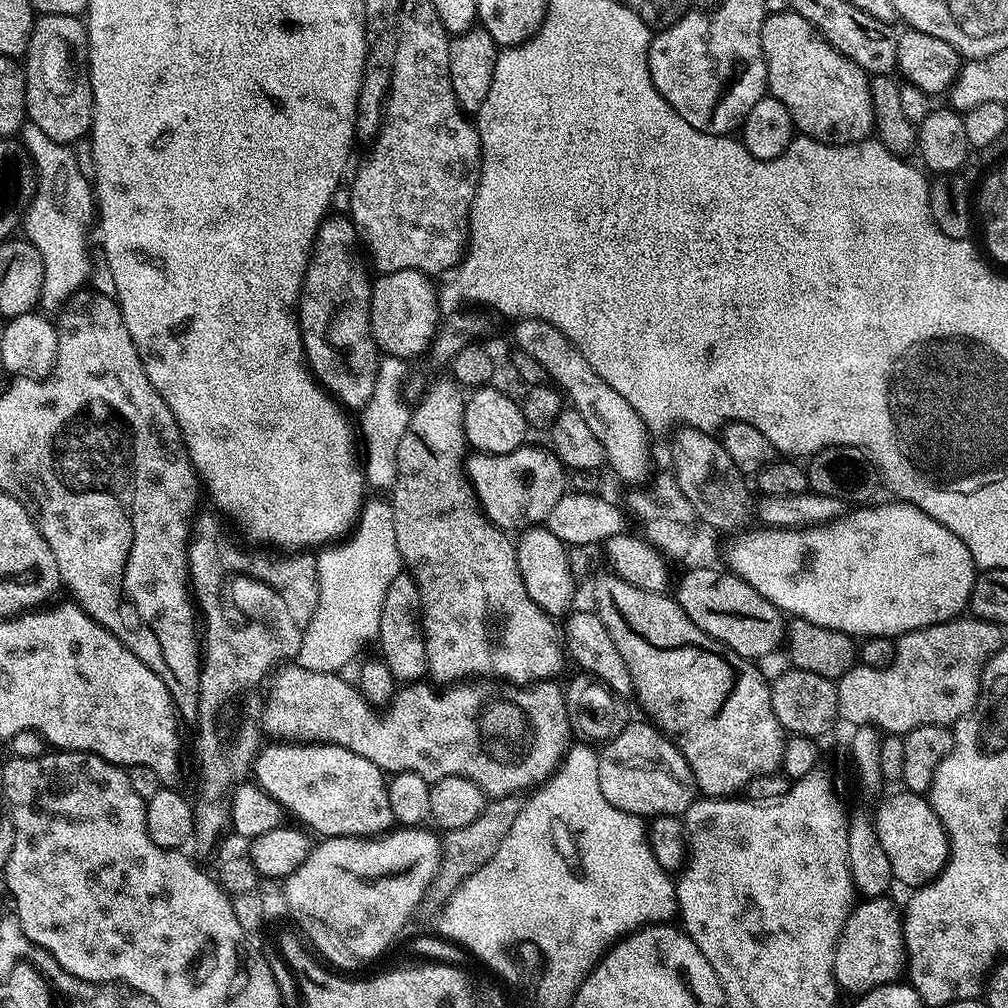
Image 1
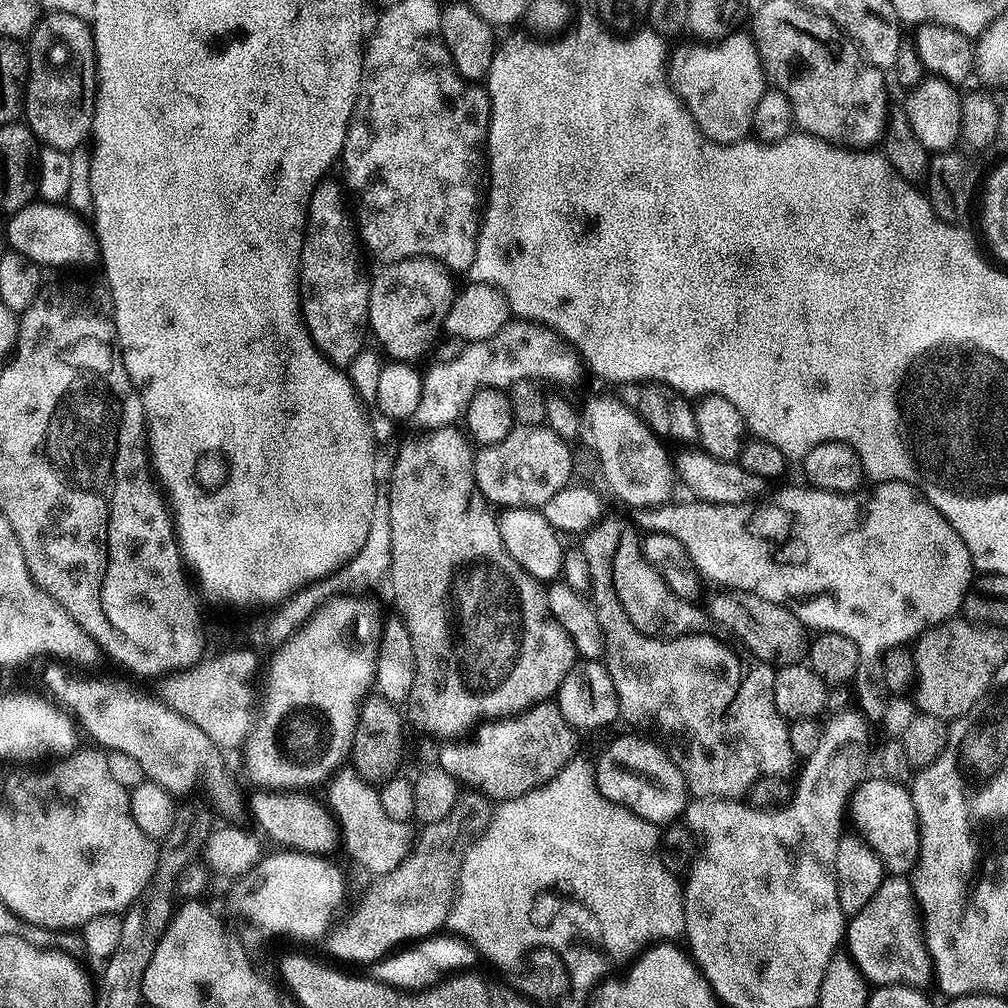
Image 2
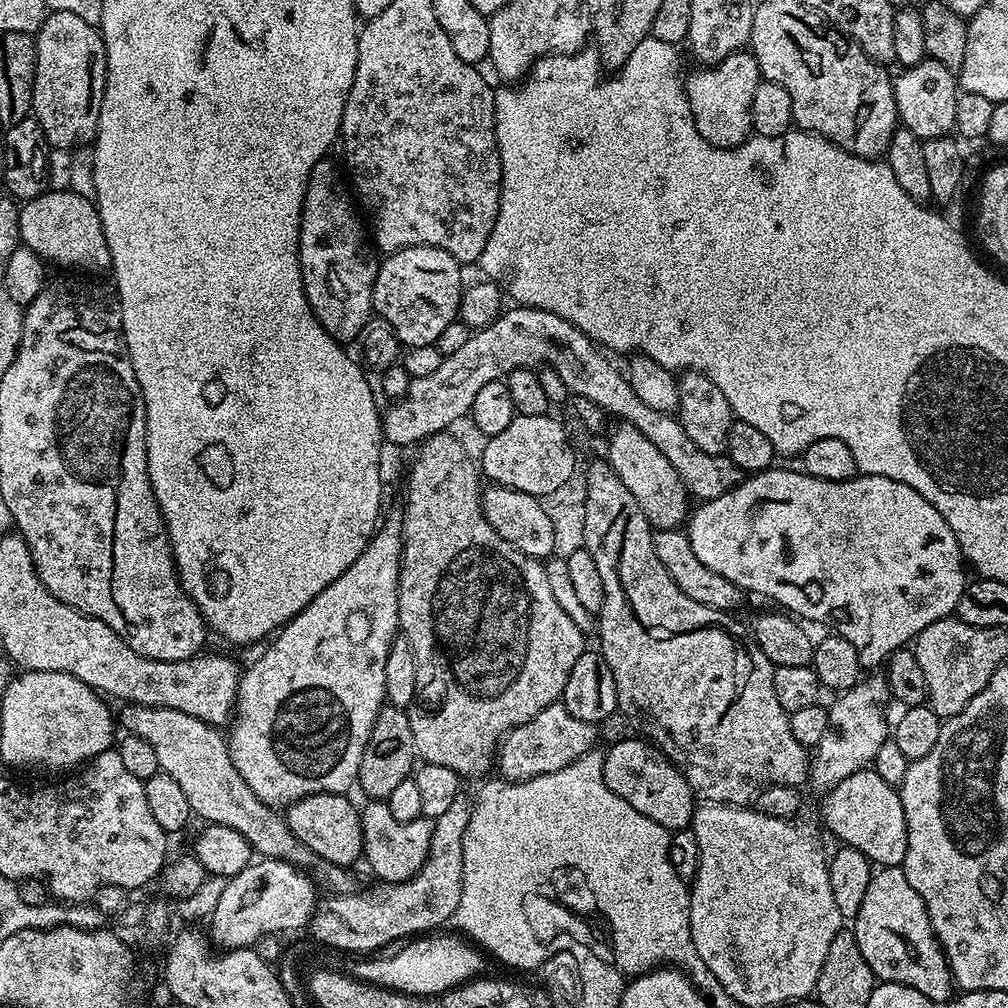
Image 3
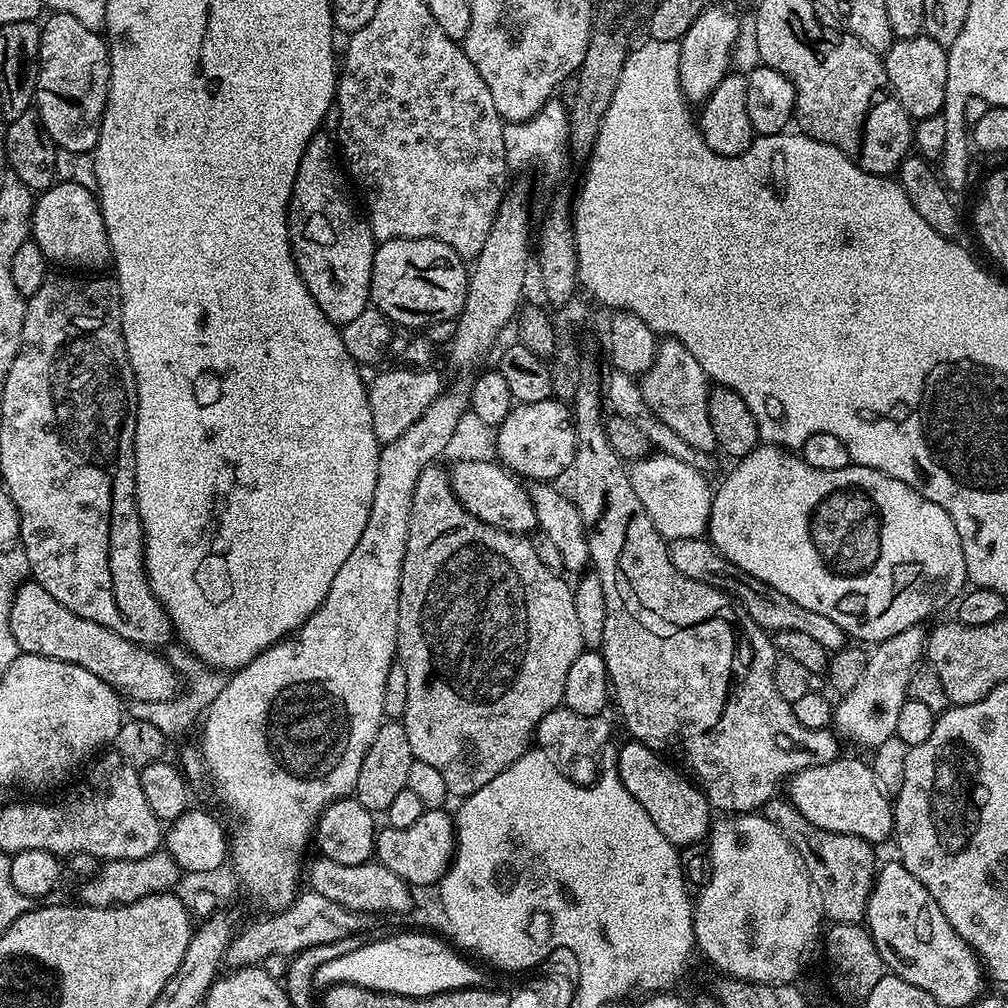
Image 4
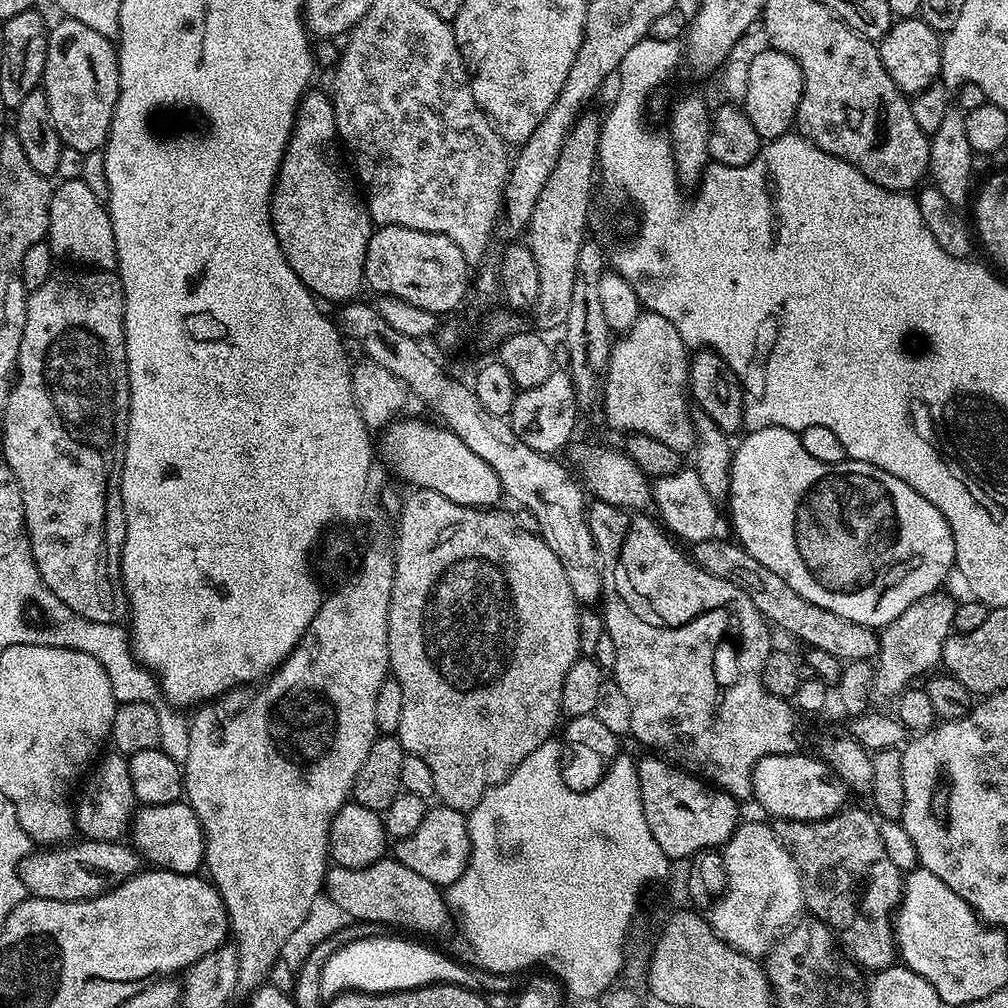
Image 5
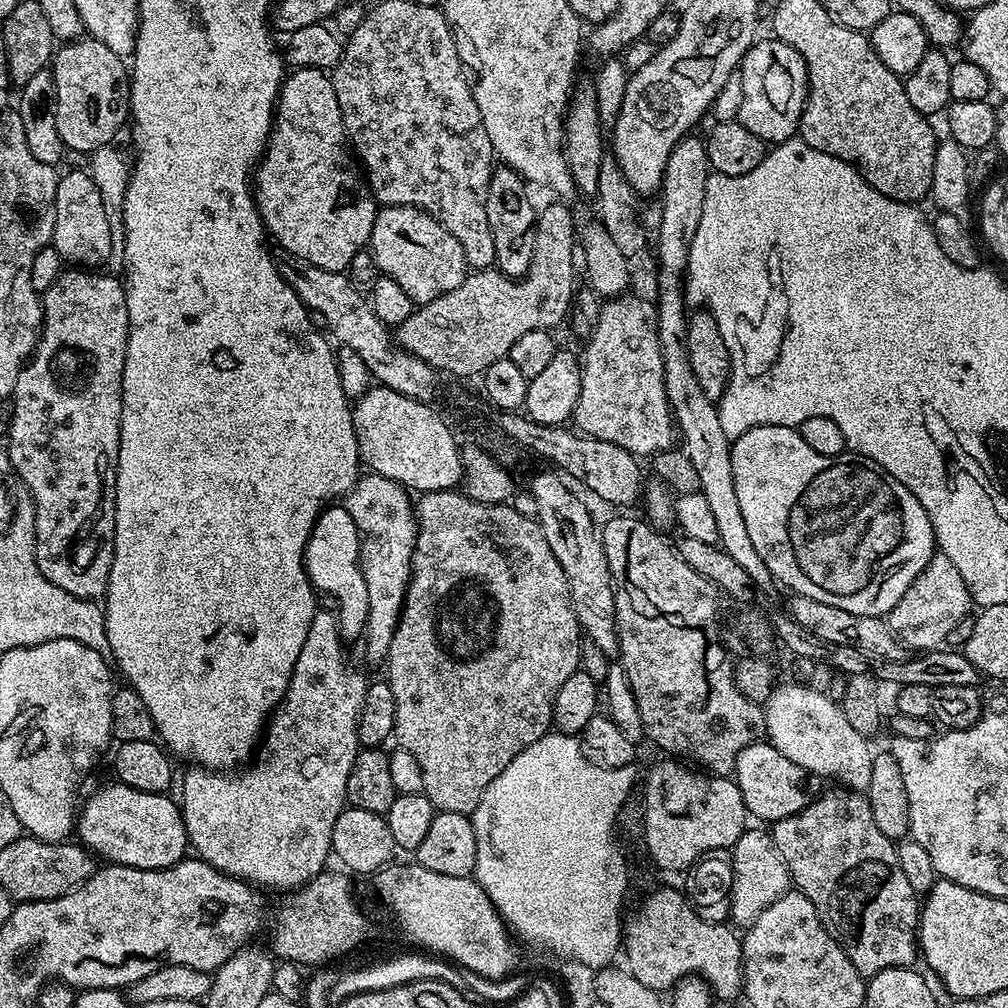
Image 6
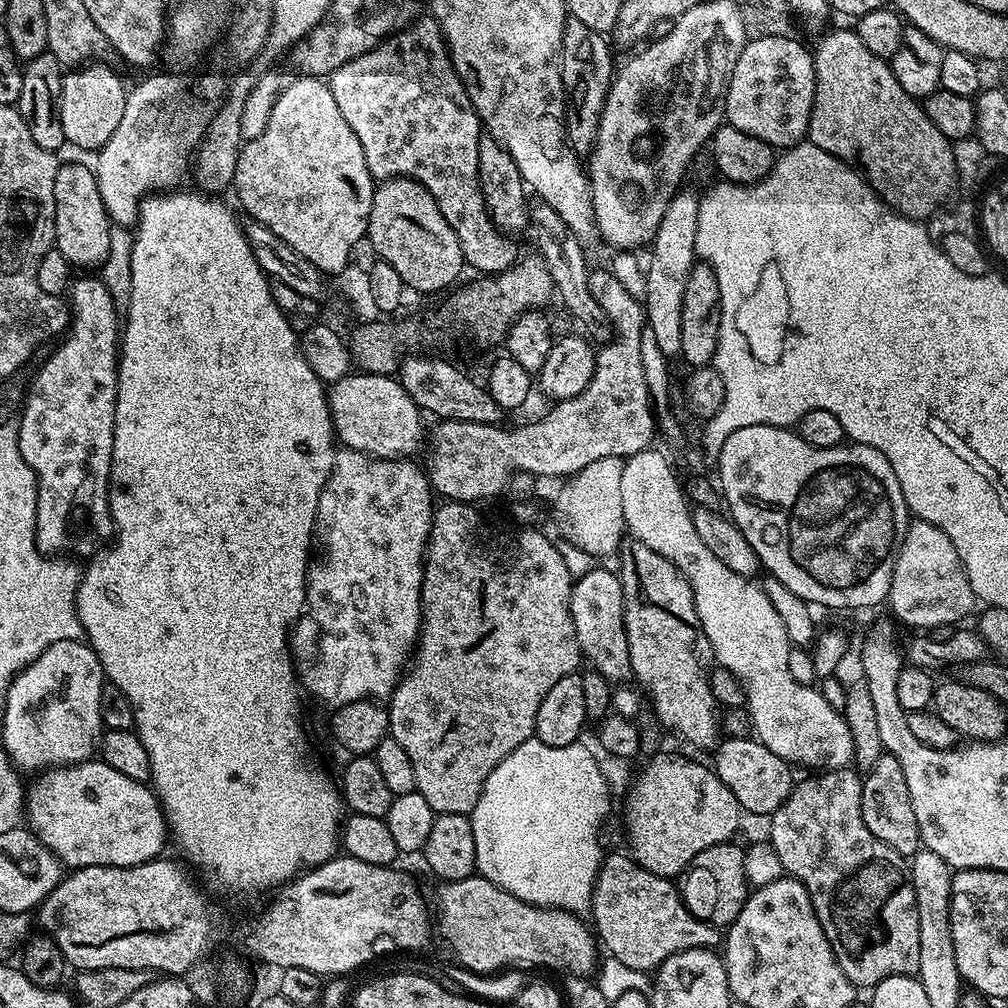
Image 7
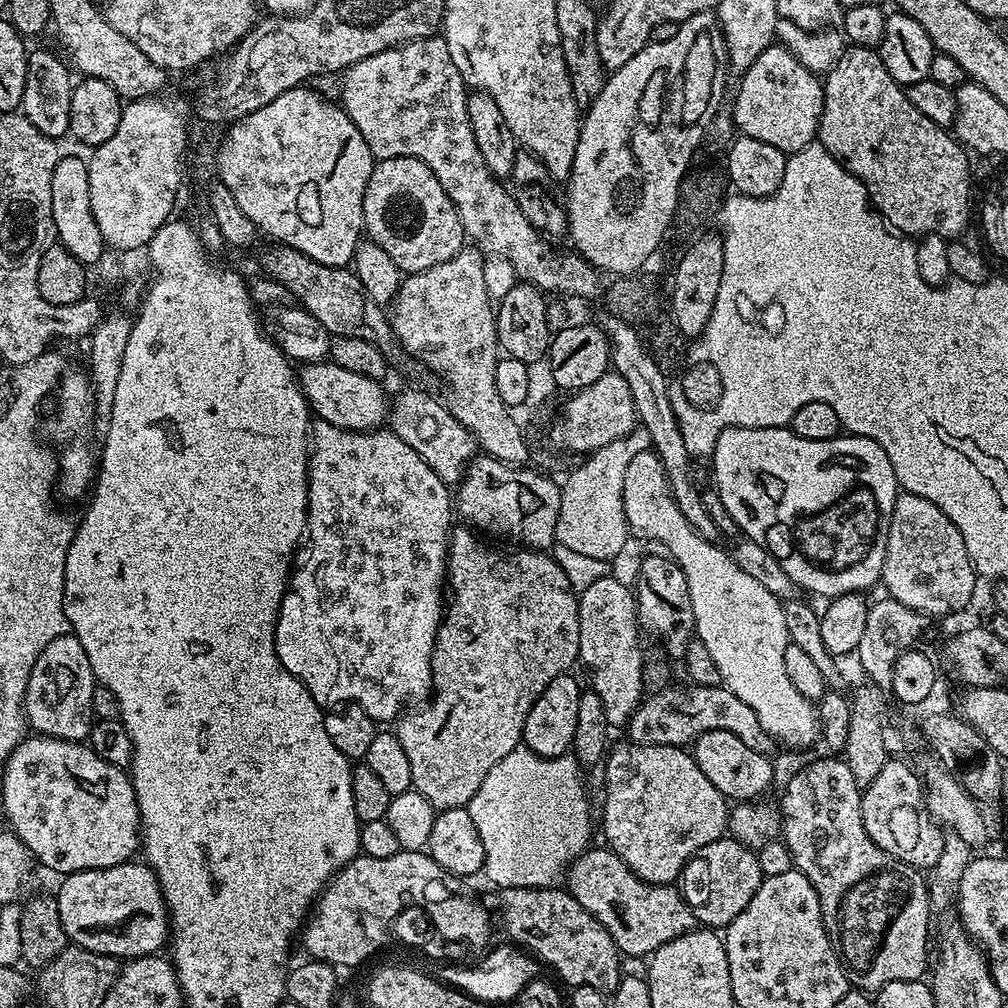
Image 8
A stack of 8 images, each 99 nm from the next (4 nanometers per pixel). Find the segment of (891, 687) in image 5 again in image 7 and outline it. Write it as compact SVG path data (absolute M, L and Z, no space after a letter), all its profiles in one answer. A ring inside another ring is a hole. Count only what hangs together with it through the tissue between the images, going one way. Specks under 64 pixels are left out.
M918 519L909 523L892 571L892 585L886 604L892 607L891 615L901 625L909 624L912 628L939 630L945 626L956 626L963 616L971 614L974 597L966 570L958 558L958 550L954 550L954 542L950 542L938 526Z

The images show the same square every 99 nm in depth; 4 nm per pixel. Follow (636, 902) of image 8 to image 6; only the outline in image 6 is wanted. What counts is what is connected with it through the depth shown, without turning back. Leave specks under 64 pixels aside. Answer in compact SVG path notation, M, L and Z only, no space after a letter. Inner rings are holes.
M660 888L657 892L654 891L655 890L649 891L647 893L649 896L646 897L629 916L627 913L626 919L622 924L622 956L628 959L628 961L626 961L626 967L628 971L632 973L632 976L638 978L638 982L642 982L642 986L650 986L655 992L664 994L675 988L676 983L683 980L685 976L698 974L708 983L717 1001L732 1000L735 996L739 997L744 986L744 946L741 937L739 935L735 936L735 934L731 932L733 929L729 927L727 923L715 924L714 922L706 922L706 918L702 918L697 914L695 908L692 907L692 901L688 899L687 895L685 895L681 889L680 892L676 888Z

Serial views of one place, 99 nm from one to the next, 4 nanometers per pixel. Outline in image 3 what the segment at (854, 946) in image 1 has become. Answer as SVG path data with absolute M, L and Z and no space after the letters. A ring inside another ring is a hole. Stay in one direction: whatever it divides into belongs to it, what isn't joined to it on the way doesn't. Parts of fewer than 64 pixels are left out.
M877 867L870 878L870 886L866 886L866 898L862 898L862 906L854 917L854 931L862 957L873 971L875 979L890 984L905 984L932 1000L933 1005L944 1006L953 999L954 985L952 971L944 950L936 940L930 924L928 911L920 895L906 882L903 867Z

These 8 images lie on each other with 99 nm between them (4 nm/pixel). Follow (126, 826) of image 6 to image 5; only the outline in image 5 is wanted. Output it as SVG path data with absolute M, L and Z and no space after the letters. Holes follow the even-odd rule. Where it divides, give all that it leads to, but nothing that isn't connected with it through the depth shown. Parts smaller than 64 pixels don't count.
M186 802L166 806L144 806L133 815L130 844L149 865L166 872L191 876L201 871L204 863L204 831L198 814Z

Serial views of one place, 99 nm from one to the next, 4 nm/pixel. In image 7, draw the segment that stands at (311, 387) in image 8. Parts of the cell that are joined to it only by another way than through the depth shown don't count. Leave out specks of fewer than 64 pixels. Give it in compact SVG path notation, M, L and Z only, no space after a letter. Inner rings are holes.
M357 371L331 385L327 394L332 425L336 427L337 441L343 447L375 456L377 460L398 460L415 457L420 443L421 448L425 443L425 417L414 399L400 385L399 379Z

